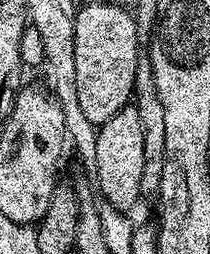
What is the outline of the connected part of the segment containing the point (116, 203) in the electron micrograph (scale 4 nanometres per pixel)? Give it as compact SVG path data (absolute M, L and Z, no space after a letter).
M129 103L125 109L118 111L118 115L114 115L114 119L99 126L96 137L94 181L100 184L100 197L118 210L131 211L136 201L141 200L142 187L142 119L138 119L135 104Z

